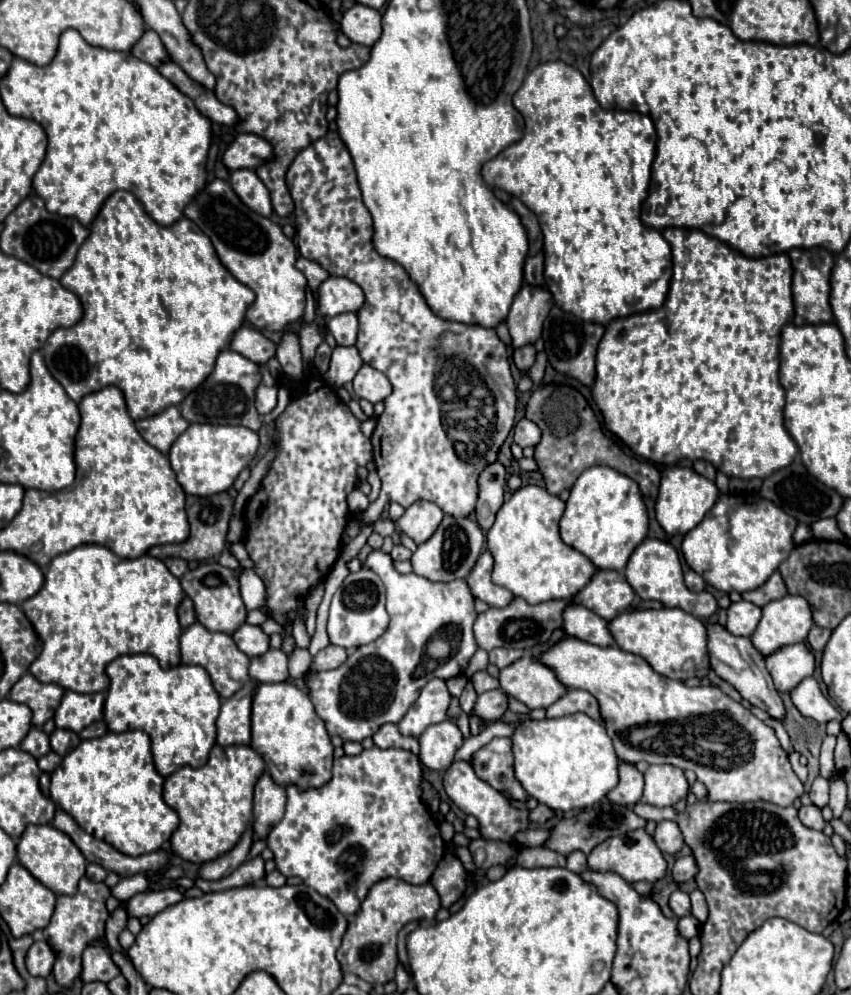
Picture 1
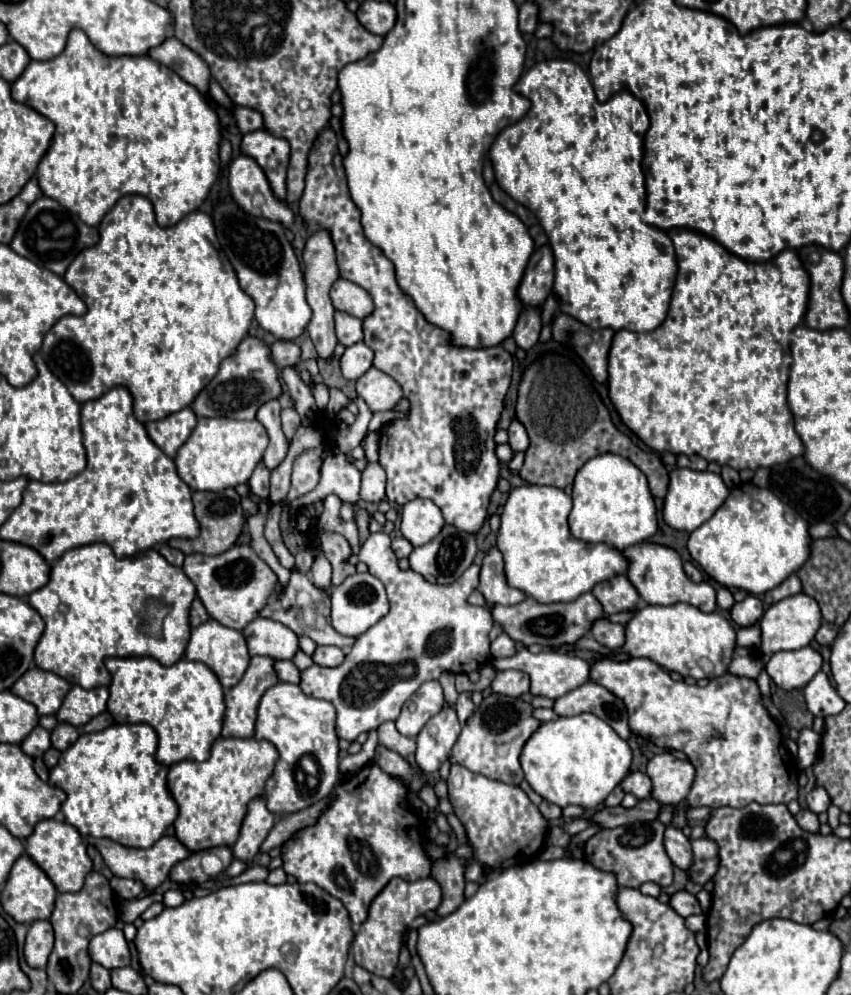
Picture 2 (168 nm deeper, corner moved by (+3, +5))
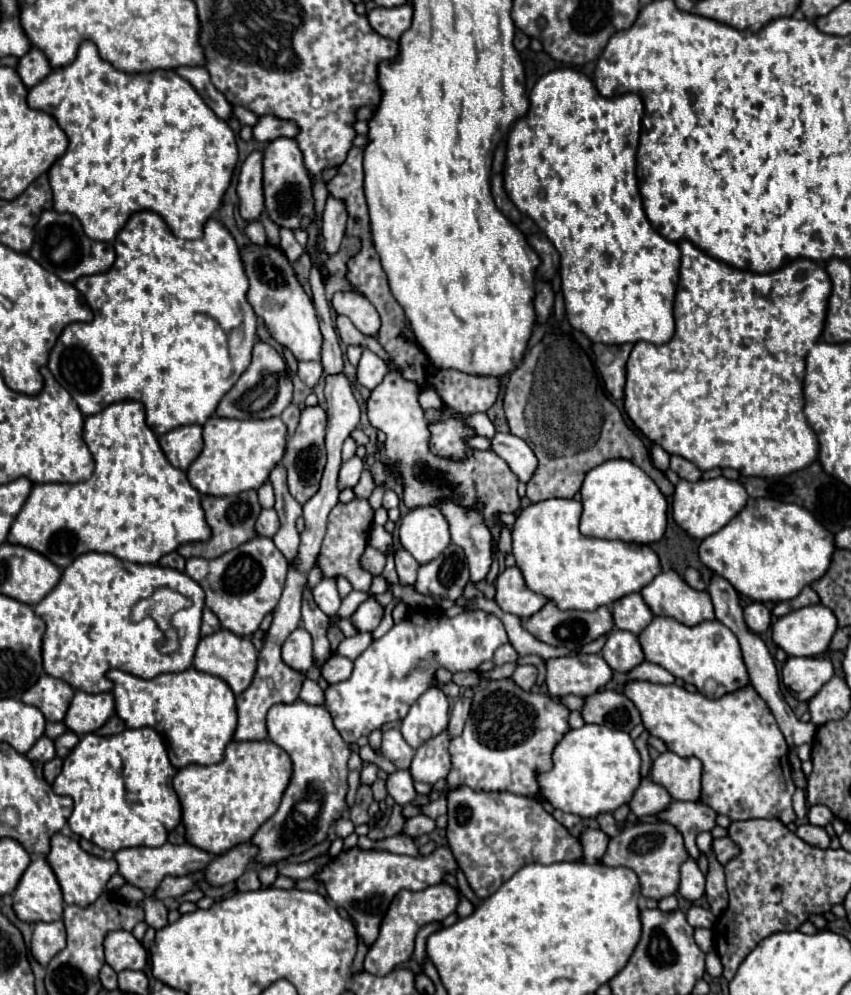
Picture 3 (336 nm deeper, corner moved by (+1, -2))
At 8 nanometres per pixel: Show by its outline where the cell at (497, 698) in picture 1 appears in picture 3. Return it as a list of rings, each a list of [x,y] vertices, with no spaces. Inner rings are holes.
[[[518,666],[516,672],[512,674],[512,682],[528,692],[534,686],[536,676],[538,676],[538,670],[534,666]]]

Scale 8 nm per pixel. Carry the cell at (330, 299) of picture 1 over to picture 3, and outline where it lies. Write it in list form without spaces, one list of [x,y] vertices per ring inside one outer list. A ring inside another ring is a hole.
[[[336,292],[332,298],[332,306],[336,314],[344,314],[352,320],[352,324],[368,336],[376,336],[380,330],[380,316],[376,308],[358,292]]]

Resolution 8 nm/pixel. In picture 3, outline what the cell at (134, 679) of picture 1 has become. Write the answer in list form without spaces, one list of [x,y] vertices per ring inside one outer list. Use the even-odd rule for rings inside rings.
[[[188,668],[178,674],[158,674],[156,678],[144,680],[134,674],[122,672],[122,670],[108,670],[108,680],[114,682],[114,700],[116,700],[116,714],[120,720],[126,722],[128,728],[154,728],[158,734],[162,734],[164,742],[168,744],[168,756],[174,768],[184,768],[188,764],[200,764],[200,766],[212,766],[218,764],[224,758],[224,748],[232,740],[234,728],[236,728],[236,702],[234,692],[230,686],[220,680],[218,676],[198,672],[196,668]]]

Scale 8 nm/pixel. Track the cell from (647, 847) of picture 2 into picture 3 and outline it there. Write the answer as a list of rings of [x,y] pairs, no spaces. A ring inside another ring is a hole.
[[[636,824],[624,828],[622,834],[610,840],[606,854],[602,856],[604,866],[626,866],[632,868],[640,880],[640,894],[646,898],[660,900],[672,896],[680,882],[680,864],[688,858],[680,832],[670,824]]]

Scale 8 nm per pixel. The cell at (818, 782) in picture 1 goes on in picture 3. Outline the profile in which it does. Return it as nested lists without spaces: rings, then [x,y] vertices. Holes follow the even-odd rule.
[[[822,804],[810,806],[810,810],[808,810],[808,820],[814,826],[826,826],[828,822],[832,822],[832,818],[834,818],[834,814],[826,806],[822,806]]]

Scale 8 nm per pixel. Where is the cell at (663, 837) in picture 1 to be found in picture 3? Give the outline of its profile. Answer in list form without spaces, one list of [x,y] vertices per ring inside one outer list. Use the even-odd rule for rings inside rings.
[[[688,856],[680,866],[680,890],[678,892],[686,900],[694,902],[704,894],[704,880],[706,880],[706,876],[700,870],[700,866],[696,864],[696,860]]]

